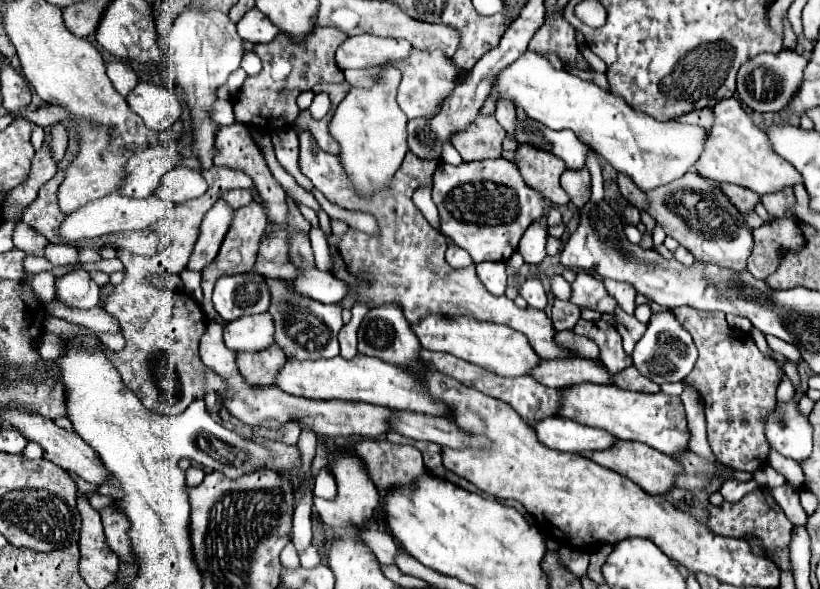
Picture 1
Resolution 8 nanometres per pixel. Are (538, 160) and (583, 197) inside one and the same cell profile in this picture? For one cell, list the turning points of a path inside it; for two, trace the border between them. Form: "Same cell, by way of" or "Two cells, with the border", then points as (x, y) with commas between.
Two cells, with the border (567, 167), (566, 171), (562, 174), (562, 177), (560, 178), (560, 184), (562, 185), (562, 188), (568, 193), (568, 196), (570, 197), (570, 204)

